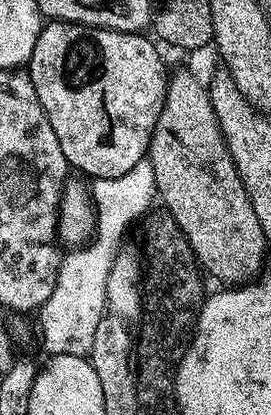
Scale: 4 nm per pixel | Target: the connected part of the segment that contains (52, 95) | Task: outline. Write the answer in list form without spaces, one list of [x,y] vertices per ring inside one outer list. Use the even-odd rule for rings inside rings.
[[[55,21],[45,22],[39,28],[34,53],[27,61],[26,70],[32,78],[34,93],[38,93],[38,101],[42,101],[42,109],[46,109],[46,117],[54,129],[54,137],[58,137],[58,145],[62,145],[62,153],[66,157],[69,168],[76,170],[77,167],[82,174],[89,175],[89,180],[122,177],[124,173],[128,173],[134,165],[137,165],[138,161],[142,161],[147,156],[152,130],[158,121],[158,113],[162,111],[166,97],[170,71],[164,68],[164,59],[159,51],[161,48],[151,38],[148,40],[146,36],[147,34],[135,31],[108,31],[104,27],[83,27],[80,23],[57,23]]]

